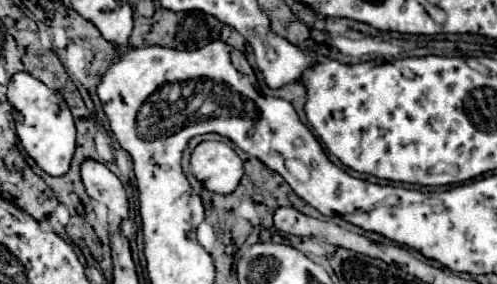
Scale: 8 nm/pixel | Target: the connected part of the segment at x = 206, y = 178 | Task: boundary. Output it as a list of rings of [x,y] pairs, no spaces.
[[[202,141],[192,151],[192,173],[212,193],[232,193],[242,175],[242,159],[220,141]]]

